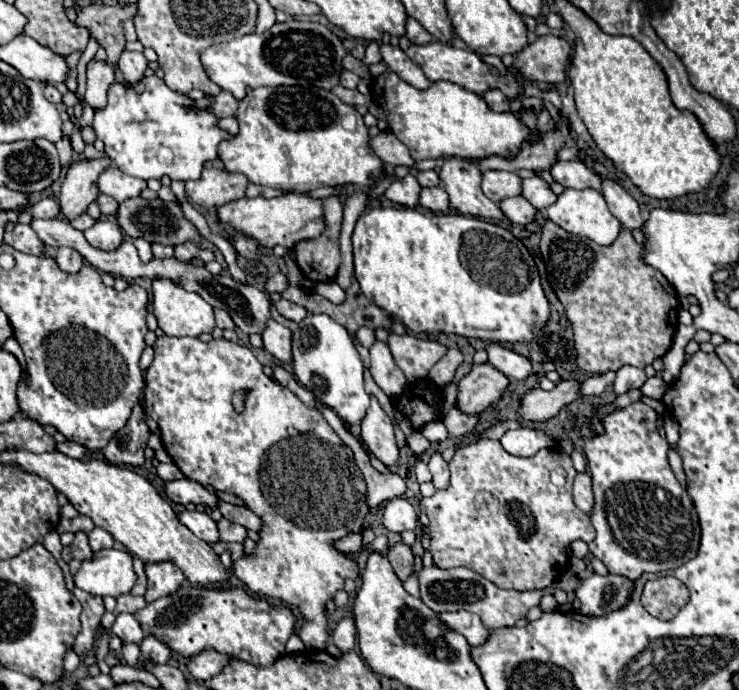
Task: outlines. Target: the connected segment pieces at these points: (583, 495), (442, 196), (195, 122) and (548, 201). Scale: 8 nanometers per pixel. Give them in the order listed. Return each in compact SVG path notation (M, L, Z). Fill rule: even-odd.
M580 472L574 478L574 502L582 512L590 512L594 498L592 498L592 480L588 472Z
M422 188L420 192L420 204L432 212L448 212L448 194L442 188Z
M144 76L138 84L142 90L138 90L136 86L114 82L112 88L108 90L108 104L94 112L92 128L96 130L96 136L104 142L106 154L122 172L142 180L150 180L150 178L160 180L162 176L170 176L172 180L182 180L182 182L200 180L204 164L220 160L218 144L222 140L232 140L232 134L218 128L218 116L212 116L208 108L198 110L190 96L170 90L162 78Z
M532 176L522 182L522 196L540 212L544 212L548 206L552 206L558 200L558 196L550 190L548 182L542 180L540 176Z

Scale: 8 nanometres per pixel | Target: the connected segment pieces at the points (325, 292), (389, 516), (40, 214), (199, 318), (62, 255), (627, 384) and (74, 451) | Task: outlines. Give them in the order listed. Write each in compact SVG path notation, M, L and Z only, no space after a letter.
M330 280L330 282L320 282L320 284L316 284L314 290L316 290L320 296L328 298L330 302L334 302L334 304L342 304L342 302L344 302L344 296L346 296L346 292L344 292L334 280Z
M394 498L388 500L384 506L384 526L388 532L404 532L404 530L416 530L418 528L418 514L414 506L406 498Z
M44 198L44 200L36 202L30 212L32 212L34 218L58 218L60 206L54 198Z
M164 278L152 280L152 312L158 318L158 326L168 336L200 336L214 330L212 306L196 292L184 290L180 284Z
M60 248L56 252L56 262L58 262L58 268L68 274L76 274L82 268L82 256L74 248Z
M624 366L618 370L616 380L614 380L614 390L616 394L622 394L630 388L642 388L642 384L646 382L646 374L640 368L634 366Z
M66 440L62 444L56 444L56 450L62 452L62 454L66 454L66 456L72 456L72 458L82 458L88 452L84 446L80 446L76 442L70 442L70 440Z

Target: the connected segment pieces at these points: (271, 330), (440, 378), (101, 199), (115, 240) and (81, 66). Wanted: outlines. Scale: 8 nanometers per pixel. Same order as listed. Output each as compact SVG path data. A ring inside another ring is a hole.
M270 320L262 338L264 338L264 350L268 350L278 362L286 366L292 364L292 332L286 326Z
M458 348L448 349L448 352L432 366L432 372L428 374L430 380L434 380L440 388L444 388L454 380L454 372L462 360L464 360L464 354Z
M100 194L98 196L98 206L100 206L100 212L104 216L112 216L116 210L118 210L118 204L112 196L106 196L106 194Z
M98 220L92 228L84 232L88 244L94 248L100 248L104 252L112 252L112 248L118 248L124 240L120 226L114 220Z
M93 38L89 39L89 42L86 46L86 49L83 51L82 56L79 60L78 66L77 66L77 72L78 72L78 77L77 77L77 82L78 82L78 87L75 92L75 95L77 98L84 98L85 91L86 91L86 67L88 62L94 58L98 48L100 45L97 43L97 41Z

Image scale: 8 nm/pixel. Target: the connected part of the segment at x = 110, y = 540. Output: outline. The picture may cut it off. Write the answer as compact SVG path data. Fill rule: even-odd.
M94 528L92 534L88 534L88 540L90 540L90 548L96 552L96 550L104 550L104 548L112 548L116 544L114 536L110 532L106 532L104 528Z

